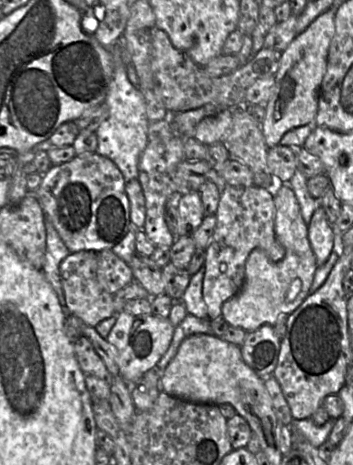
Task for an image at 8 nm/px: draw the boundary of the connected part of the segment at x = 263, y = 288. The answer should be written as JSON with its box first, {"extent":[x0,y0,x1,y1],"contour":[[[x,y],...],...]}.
{"extent":[222,184,318,332],"contour":[[[286,184],[273,185],[275,219],[274,230],[278,243],[284,248],[284,257],[272,261],[260,248],[254,249],[245,263],[245,278],[240,291],[222,306],[222,317],[230,326],[240,327],[246,332],[263,325],[276,323],[280,315],[289,315],[310,294],[310,288],[318,267],[308,239],[305,223],[294,192]]]}

